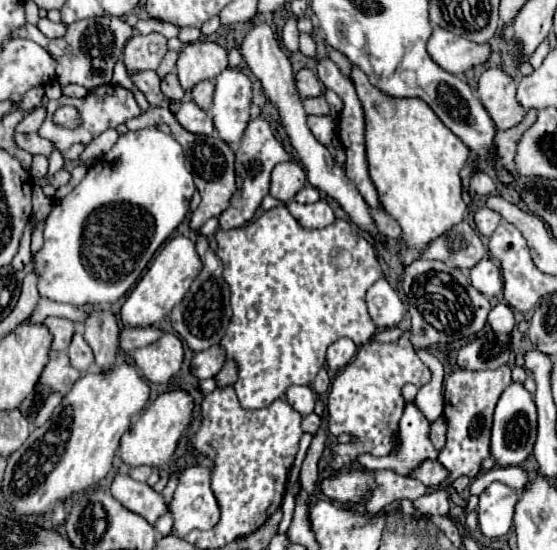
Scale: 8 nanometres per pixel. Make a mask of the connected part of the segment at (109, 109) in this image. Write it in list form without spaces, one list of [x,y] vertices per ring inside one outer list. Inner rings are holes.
[[[118,84],[98,86],[98,88],[94,88],[92,92],[88,92],[84,98],[66,98],[66,96],[62,96],[60,100],[50,100],[50,102],[46,104],[46,110],[48,110],[48,114],[46,114],[46,120],[44,120],[44,124],[42,124],[42,128],[40,128],[38,134],[44,136],[44,138],[48,138],[48,140],[52,140],[54,146],[56,146],[62,154],[64,154],[72,144],[76,144],[76,142],[90,144],[90,142],[92,142],[96,136],[100,136],[104,130],[116,128],[118,124],[126,124],[130,118],[136,118],[136,116],[140,114],[140,108],[138,108],[138,104],[136,104],[136,100],[134,100],[134,94],[132,94],[130,90],[118,86]],[[64,104],[76,106],[76,108],[80,110],[80,118],[82,118],[82,126],[80,126],[80,128],[76,128],[76,130],[66,130],[66,128],[60,128],[60,126],[56,126],[56,124],[52,122],[52,112],[54,112],[58,106],[64,106]]]

